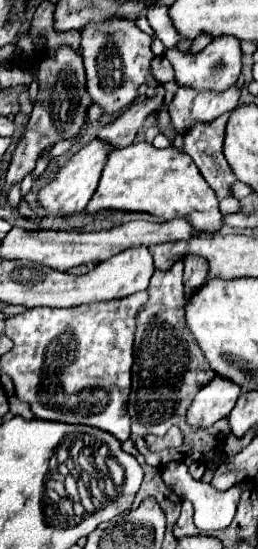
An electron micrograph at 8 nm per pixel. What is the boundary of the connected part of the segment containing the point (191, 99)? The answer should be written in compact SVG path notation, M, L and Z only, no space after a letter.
M236 84L230 86L230 90L222 90L218 94L214 94L214 90L180 88L174 94L174 100L170 102L168 110L176 132L182 134L196 120L212 122L220 114L234 110L234 106L238 106L238 100L240 100L240 88Z

